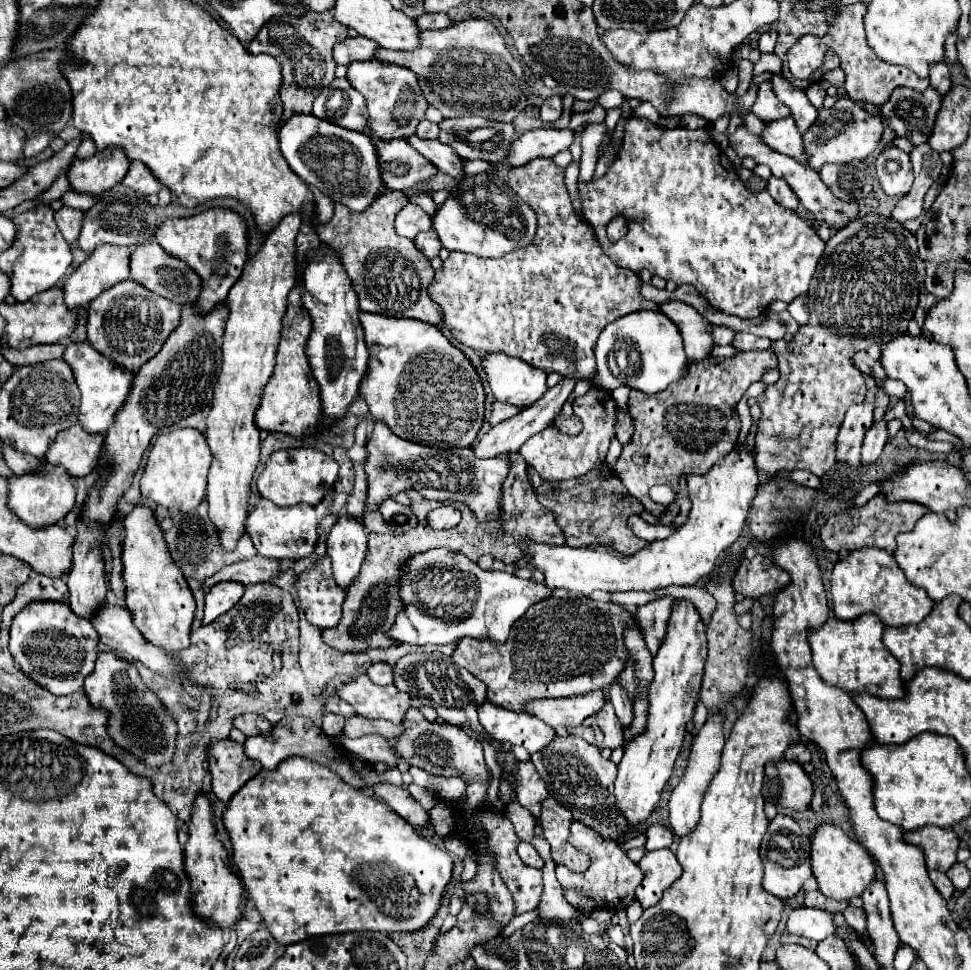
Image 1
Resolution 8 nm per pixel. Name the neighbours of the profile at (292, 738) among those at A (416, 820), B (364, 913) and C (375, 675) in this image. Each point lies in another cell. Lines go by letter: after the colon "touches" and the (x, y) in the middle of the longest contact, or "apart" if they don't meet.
A: touches (386, 782)
B: touches (320, 764)
C: apart

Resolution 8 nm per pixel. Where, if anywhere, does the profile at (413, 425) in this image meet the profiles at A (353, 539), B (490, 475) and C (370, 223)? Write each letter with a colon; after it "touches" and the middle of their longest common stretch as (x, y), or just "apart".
A: apart
B: touches (418, 442)
C: touches (401, 317)

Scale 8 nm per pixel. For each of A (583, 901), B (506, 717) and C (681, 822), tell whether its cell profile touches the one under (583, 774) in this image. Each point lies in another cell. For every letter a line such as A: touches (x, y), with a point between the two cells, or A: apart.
A: touches (597, 832)
B: touches (546, 745)
C: apart

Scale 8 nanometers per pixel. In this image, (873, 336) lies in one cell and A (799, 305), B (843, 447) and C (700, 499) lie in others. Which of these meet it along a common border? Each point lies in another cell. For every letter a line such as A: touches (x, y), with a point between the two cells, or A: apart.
A: touches (808, 311)
B: touches (841, 424)
C: touches (756, 467)

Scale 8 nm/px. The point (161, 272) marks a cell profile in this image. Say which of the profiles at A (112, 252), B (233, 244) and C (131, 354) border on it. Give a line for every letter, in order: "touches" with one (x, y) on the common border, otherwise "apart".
A: touches (129, 263)
B: touches (184, 262)
C: touches (155, 292)

